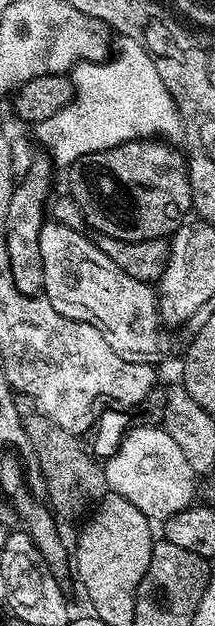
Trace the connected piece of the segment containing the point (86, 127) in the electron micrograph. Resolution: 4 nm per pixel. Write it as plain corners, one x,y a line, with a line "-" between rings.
119,36
116,41
116,44
115,41
113,44
113,55
108,59
98,61
94,65
95,72
76,71
74,73
74,99
71,103
57,110
48,120
34,125
36,138
51,151
50,159
56,165
70,166
83,156
109,150
125,142
152,138
175,138
171,136
179,132
179,124
181,125
179,109
176,108
175,100
169,94
165,82
161,82
161,74
157,74
157,66
147,49
133,36

